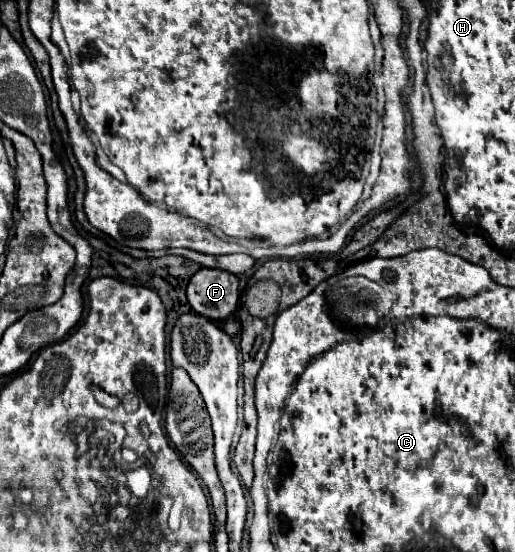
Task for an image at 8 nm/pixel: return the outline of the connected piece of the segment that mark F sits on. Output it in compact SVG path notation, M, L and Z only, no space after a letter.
M200 268L188 284L192 310L210 320L224 320L238 306L238 278L232 272Z

